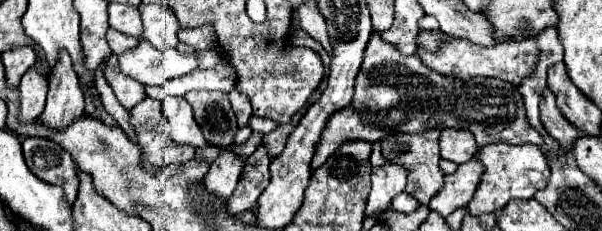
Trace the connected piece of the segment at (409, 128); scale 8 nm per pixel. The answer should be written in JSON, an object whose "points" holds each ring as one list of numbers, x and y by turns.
{"points":[[374,30,356,76,352,102,328,118,310,166,312,170,322,166,328,156,348,140,360,138,376,142,392,132,412,134,428,128,466,128,474,134,478,146,494,142,546,146,542,136,528,124,522,96,514,84,494,78,470,78,466,82,442,78,442,74,422,66,422,60,416,54,402,56,396,46,384,42,380,32]]}

